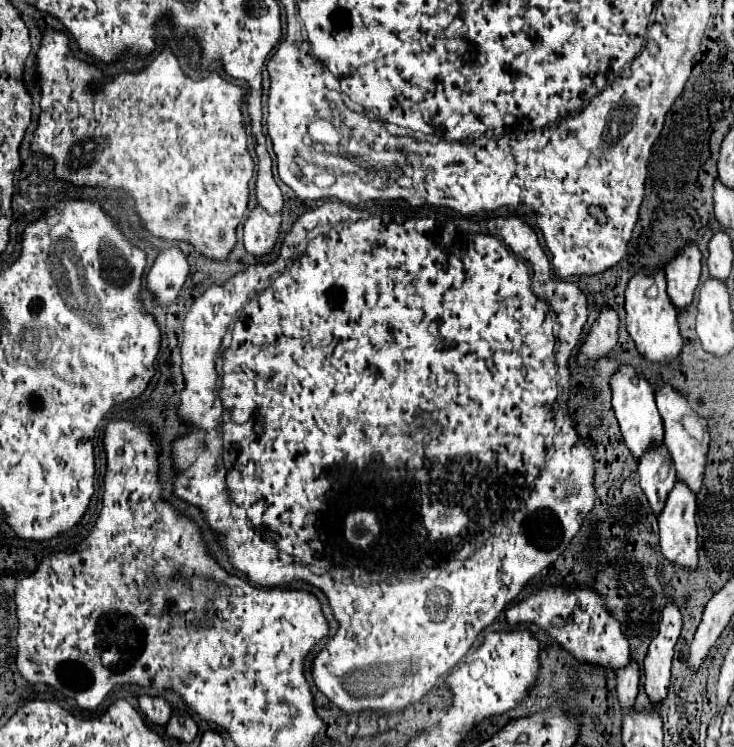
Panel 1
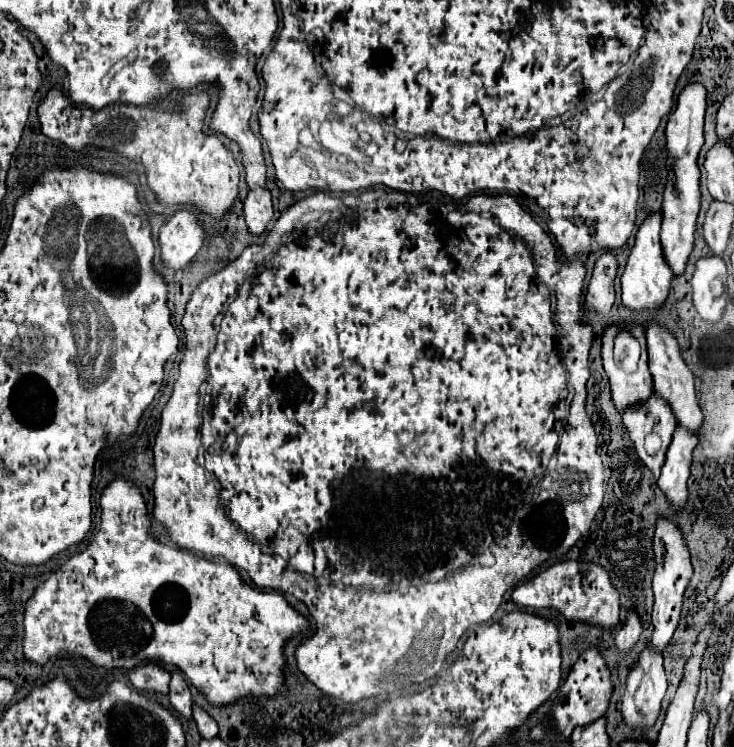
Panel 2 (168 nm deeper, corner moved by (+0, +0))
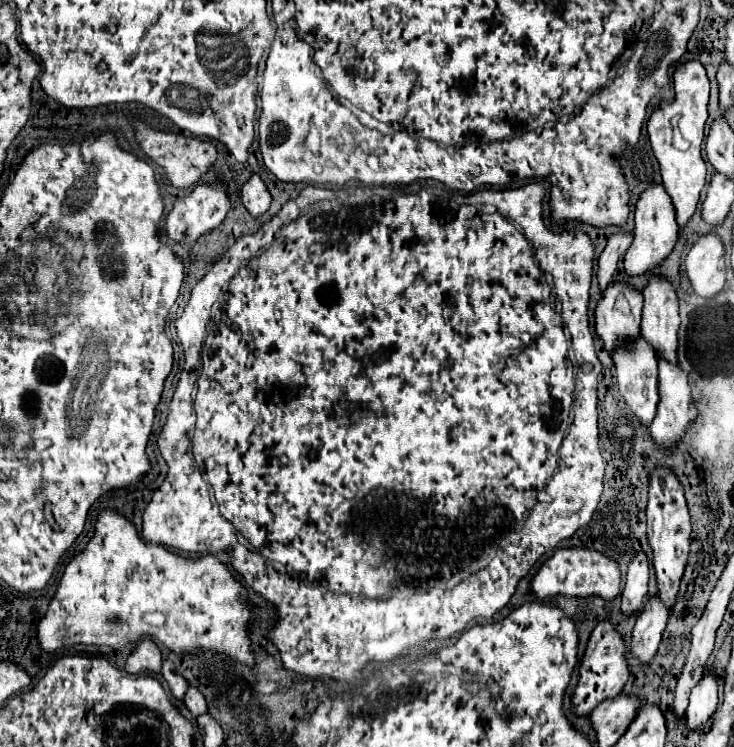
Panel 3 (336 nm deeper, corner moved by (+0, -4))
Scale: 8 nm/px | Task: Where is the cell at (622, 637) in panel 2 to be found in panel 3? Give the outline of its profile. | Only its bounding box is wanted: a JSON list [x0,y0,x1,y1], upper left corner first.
[622,551,650,615]

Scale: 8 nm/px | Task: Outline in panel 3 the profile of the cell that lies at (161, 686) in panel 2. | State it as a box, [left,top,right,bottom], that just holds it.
[126,637,162,673]

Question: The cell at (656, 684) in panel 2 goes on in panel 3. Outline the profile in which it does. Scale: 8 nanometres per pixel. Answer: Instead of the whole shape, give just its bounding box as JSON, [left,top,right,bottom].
[632,595,670,663]

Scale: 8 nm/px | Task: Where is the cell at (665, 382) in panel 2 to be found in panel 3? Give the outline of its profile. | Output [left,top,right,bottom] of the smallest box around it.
[640,273,680,361]

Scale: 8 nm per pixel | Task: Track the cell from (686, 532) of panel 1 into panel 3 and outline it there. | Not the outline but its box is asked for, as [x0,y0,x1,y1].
[650,357,698,449]

